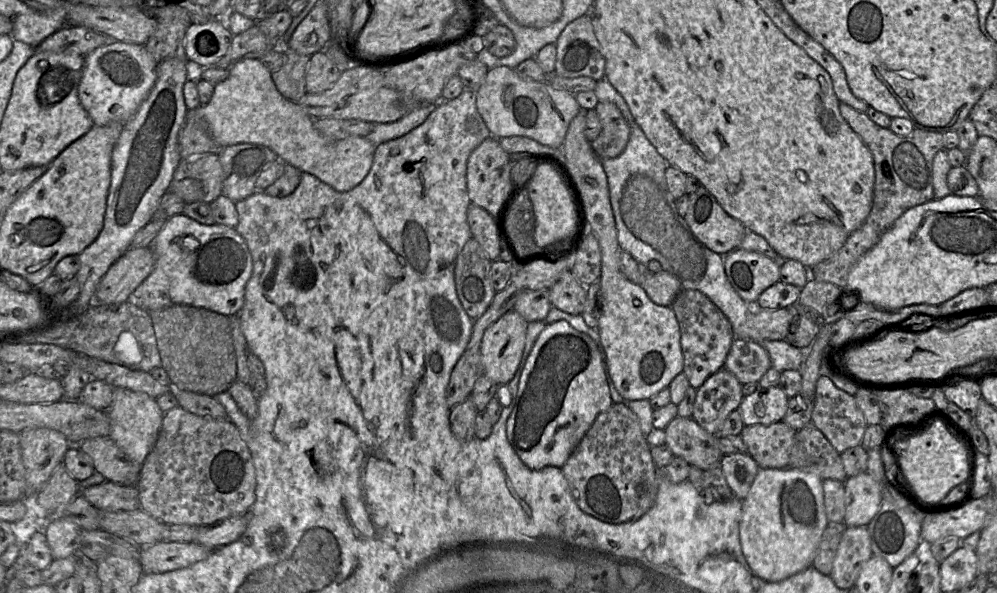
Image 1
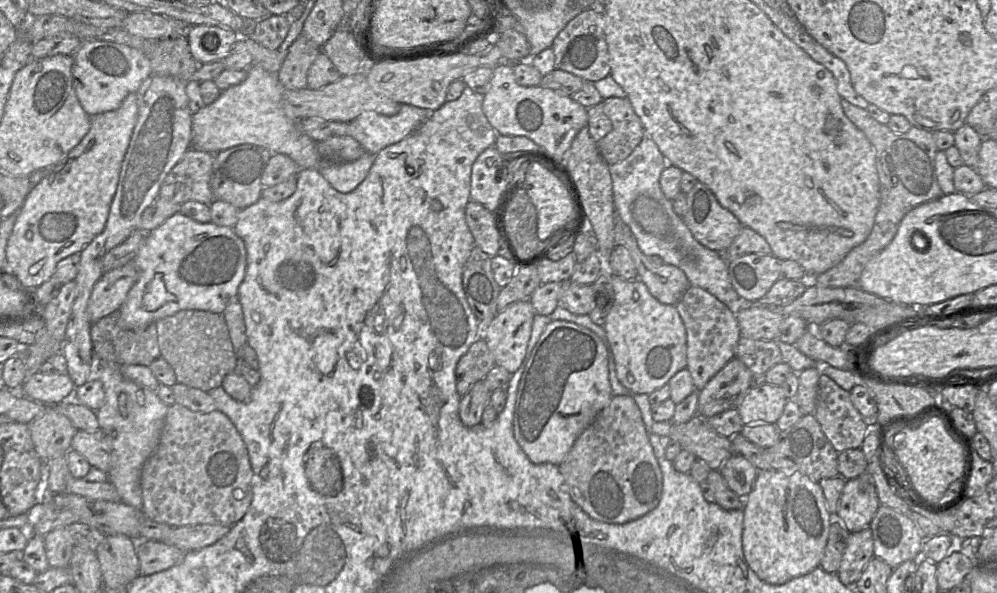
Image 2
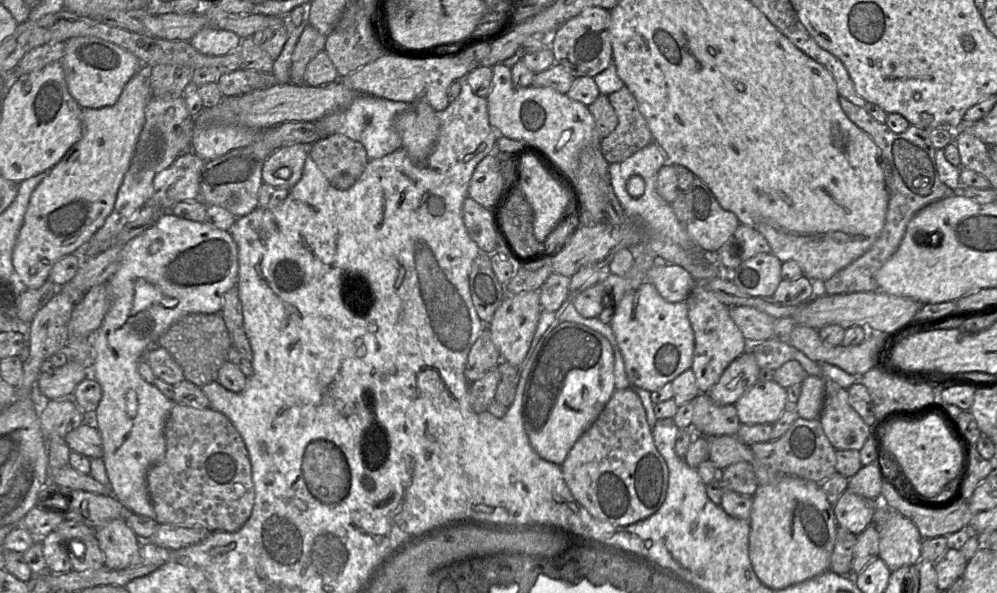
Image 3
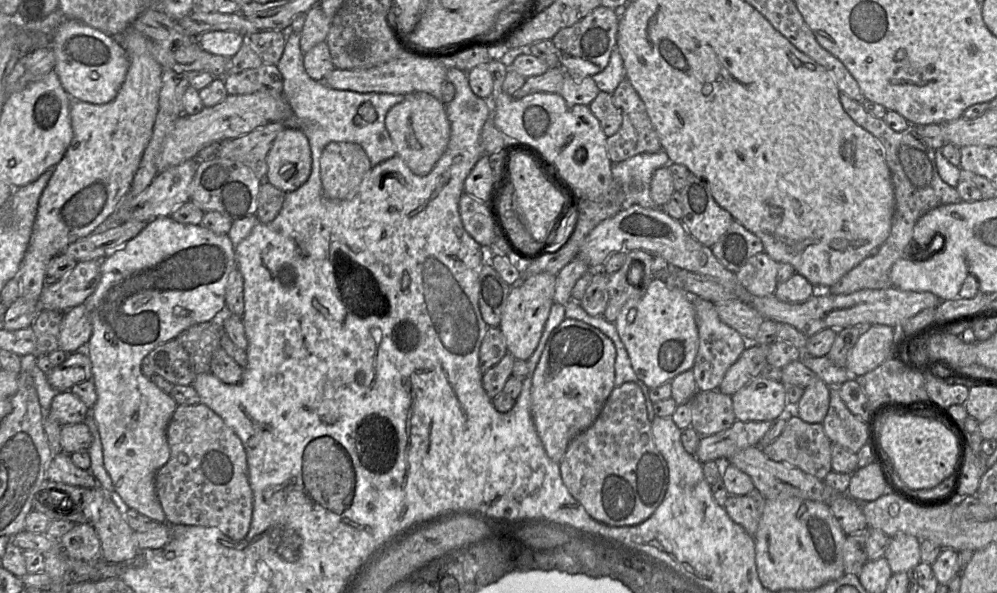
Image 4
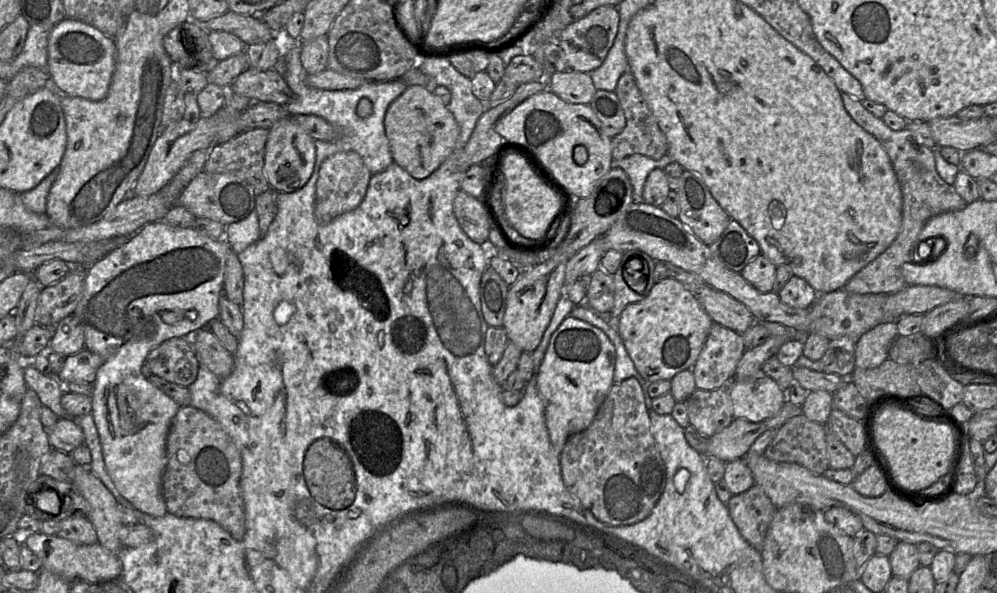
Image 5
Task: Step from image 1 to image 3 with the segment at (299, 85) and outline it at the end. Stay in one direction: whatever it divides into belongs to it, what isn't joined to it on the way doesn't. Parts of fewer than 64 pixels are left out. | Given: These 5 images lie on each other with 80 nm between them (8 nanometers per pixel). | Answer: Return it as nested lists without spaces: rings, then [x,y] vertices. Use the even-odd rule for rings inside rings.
[[[307,25],[300,35],[291,58],[289,82],[303,85],[304,74],[308,63],[324,50],[326,36],[319,33],[311,25]]]

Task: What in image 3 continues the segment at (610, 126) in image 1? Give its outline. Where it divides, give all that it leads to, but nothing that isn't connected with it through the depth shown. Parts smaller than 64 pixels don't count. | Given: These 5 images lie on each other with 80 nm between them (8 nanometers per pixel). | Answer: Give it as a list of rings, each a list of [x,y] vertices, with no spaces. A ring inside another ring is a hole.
[[[623,86],[620,90],[610,94],[608,99],[617,115],[618,123],[614,131],[600,141],[600,152],[608,164],[613,164],[622,162],[652,143],[653,136],[645,118],[638,109],[636,99],[627,87]]]

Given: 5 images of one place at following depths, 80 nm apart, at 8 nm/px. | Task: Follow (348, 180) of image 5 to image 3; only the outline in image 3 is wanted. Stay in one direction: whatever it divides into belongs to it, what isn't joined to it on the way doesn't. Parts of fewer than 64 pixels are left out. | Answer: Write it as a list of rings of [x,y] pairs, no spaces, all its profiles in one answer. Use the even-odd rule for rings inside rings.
[[[342,134],[320,138],[308,147],[308,155],[329,182],[341,174],[359,179],[369,162],[364,146]]]

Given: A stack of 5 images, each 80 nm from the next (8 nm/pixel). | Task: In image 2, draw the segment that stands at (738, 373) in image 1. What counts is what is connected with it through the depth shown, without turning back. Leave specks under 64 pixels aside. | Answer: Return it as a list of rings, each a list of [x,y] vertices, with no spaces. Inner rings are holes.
[[[743,337],[737,343],[735,358],[755,374],[765,374],[773,365],[782,362],[777,340],[754,340]]]

